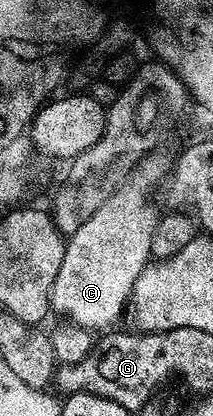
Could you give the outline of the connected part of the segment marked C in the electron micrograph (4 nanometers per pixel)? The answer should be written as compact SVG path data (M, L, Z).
M142 197L136 198L127 209L107 207L96 211L96 215L92 215L92 219L88 219L88 223L80 227L80 231L69 234L60 275L56 275L56 283L52 287L51 306L55 310L63 309L74 320L71 322L77 328L91 331L110 328L113 330L113 325L121 319L122 312L127 312L136 279L140 279L146 266L151 264L154 235L158 231L159 222L159 215L154 214L153 207Z

